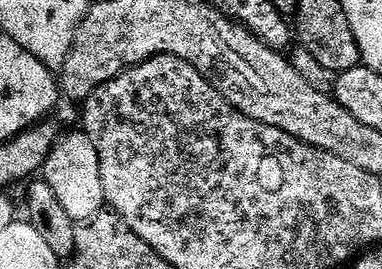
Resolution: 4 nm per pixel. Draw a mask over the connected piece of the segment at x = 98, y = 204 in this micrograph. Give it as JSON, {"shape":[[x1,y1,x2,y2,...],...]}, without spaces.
{"shape":[[75,129,68,135,60,134,56,138,51,151,43,158,41,179,47,183,57,201,61,203,61,209,65,209,65,213,69,213,71,219,76,221,92,219,104,206,97,153,89,137,84,135,82,130]]}

